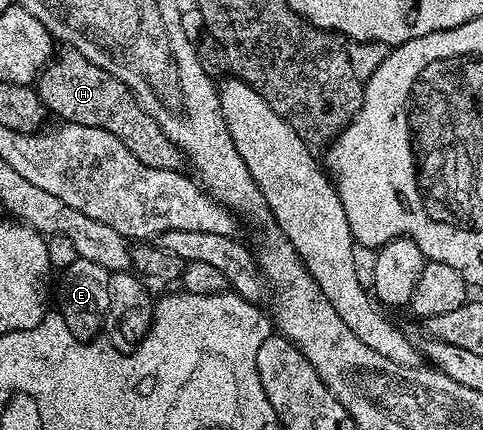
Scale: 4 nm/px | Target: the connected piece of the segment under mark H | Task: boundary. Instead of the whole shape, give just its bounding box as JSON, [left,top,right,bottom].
[37,47,184,169]

